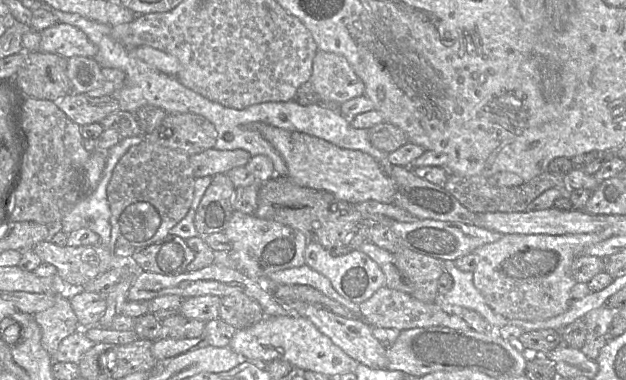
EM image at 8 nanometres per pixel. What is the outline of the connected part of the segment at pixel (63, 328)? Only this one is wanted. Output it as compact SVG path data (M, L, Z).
M55 293L54 295L55 303L52 307L34 314L41 328L42 346L52 358L61 341L81 329L68 293Z

